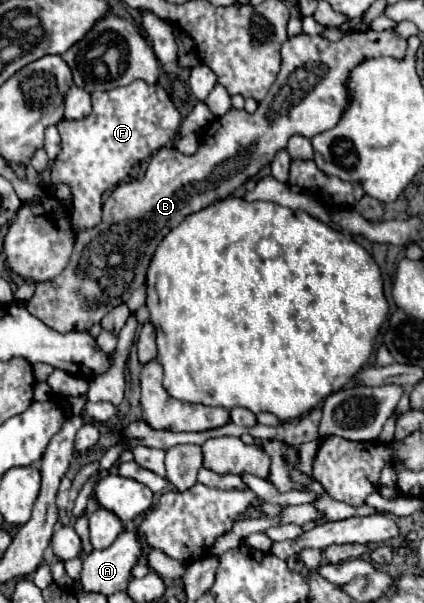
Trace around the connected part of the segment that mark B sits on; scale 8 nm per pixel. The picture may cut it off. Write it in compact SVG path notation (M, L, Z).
M392 30L384 32L352 32L344 34L340 40L332 42L324 36L308 36L300 34L294 38L288 38L282 46L282 68L272 84L266 98L258 104L258 110L254 114L248 114L246 110L228 110L224 116L216 118L208 126L206 140L200 144L198 152L194 156L184 156L176 148L162 148L158 150L146 170L146 176L142 180L132 180L118 184L116 190L104 200L102 206L102 222L88 230L76 232L74 250L70 256L68 266L54 278L40 282L34 296L26 302L26 308L32 316L36 316L40 322L44 322L48 328L66 334L66 332L86 332L94 324L98 324L112 308L118 304L124 304L134 290L138 290L146 282L146 270L152 262L152 256L158 248L158 244L164 240L168 230L174 230L186 216L216 204L218 200L224 200L232 196L236 188L240 188L248 178L256 176L264 166L268 166L274 156L286 148L290 136L300 134L304 138L314 138L320 132L326 132L338 124L344 110L350 102L350 88L348 78L350 72L362 64L368 58L380 58L380 56L392 56L396 60L402 60L406 54L406 40L400 36L394 36Z

